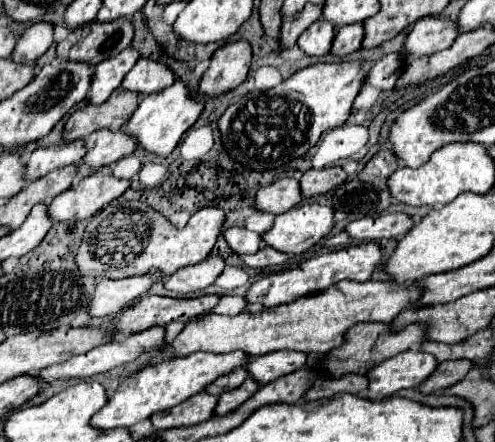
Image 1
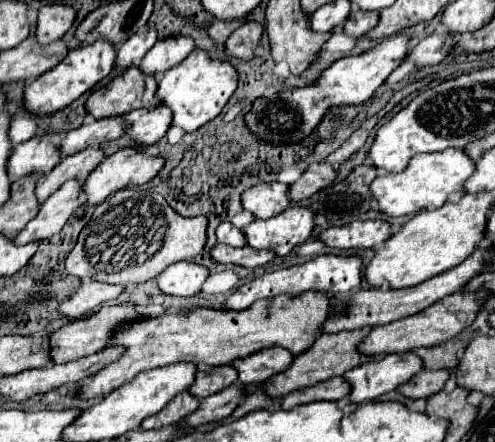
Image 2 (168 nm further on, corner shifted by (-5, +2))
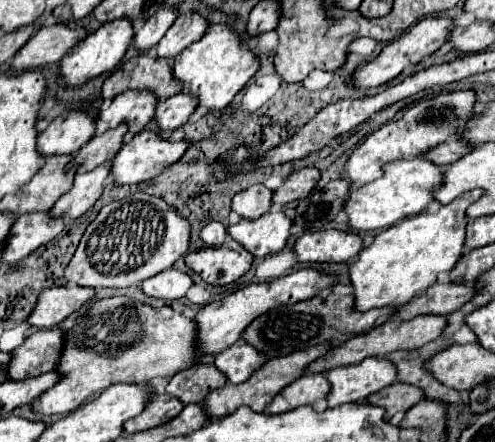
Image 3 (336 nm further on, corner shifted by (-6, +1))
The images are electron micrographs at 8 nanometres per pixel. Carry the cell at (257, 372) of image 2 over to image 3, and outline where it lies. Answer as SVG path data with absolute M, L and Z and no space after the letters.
M241 339L239 343L231 345L231 349L225 349L223 353L217 353L213 363L219 371L223 371L227 375L227 379L231 383L243 383L267 359L269 357L263 357L263 353L255 353L255 349L251 349L251 345L247 345Z

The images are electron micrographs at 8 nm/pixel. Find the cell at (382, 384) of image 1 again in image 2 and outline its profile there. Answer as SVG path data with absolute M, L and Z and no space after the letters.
M414 352L386 354L380 356L380 360L360 364L344 374L344 380L350 384L350 402L372 402L374 398L396 390L420 370L422 360L418 360Z

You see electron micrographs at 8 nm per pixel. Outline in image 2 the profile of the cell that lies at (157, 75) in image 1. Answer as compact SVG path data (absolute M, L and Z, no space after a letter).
M162 36L144 56L140 70L146 74L160 76L174 64L180 64L192 50L194 40L190 36Z

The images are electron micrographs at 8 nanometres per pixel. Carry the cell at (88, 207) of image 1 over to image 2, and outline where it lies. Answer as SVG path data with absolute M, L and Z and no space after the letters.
M122 148L88 176L84 182L86 204L100 204L110 194L150 182L164 166L164 156L148 156L140 148Z

